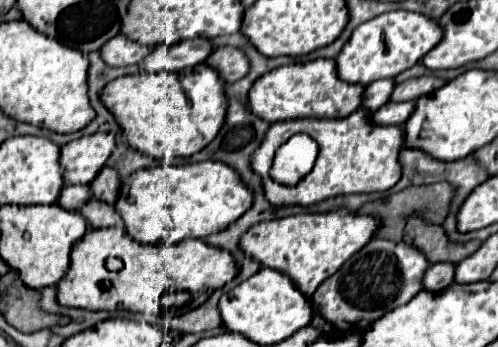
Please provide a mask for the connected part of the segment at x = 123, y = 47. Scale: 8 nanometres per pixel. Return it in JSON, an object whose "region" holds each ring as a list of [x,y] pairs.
{"region":[[[122,34],[108,40],[100,48],[100,56],[104,58],[104,62],[108,62],[108,66],[138,64],[142,60],[142,56],[146,56],[146,52],[148,52],[146,46],[140,46],[132,40],[128,40],[126,36],[122,36]]]}

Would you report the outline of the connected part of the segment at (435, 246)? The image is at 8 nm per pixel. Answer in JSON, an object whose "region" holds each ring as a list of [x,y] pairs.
{"region":[[[408,218],[404,228],[404,242],[416,246],[430,264],[436,262],[460,262],[474,254],[482,242],[466,242],[466,244],[454,244],[446,238],[442,226],[426,224],[420,218]]]}

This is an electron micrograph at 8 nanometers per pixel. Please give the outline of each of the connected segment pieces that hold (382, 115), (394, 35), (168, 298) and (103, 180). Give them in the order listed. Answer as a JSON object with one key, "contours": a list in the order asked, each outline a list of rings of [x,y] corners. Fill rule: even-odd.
{"contours":[[[[386,102],[384,106],[380,106],[376,112],[370,114],[370,122],[372,124],[394,124],[394,126],[402,126],[410,114],[414,112],[414,102]]],[[[406,10],[396,12],[384,12],[364,24],[360,24],[348,38],[348,42],[342,46],[340,54],[334,58],[338,78],[352,84],[370,84],[380,78],[394,78],[406,68],[412,68],[420,62],[420,58],[430,52],[442,38],[440,26],[422,16],[412,14]]],[[[120,226],[112,228],[100,228],[100,230],[88,230],[76,246],[72,246],[70,254],[70,268],[68,274],[56,284],[58,292],[58,304],[70,306],[70,308],[82,308],[82,310],[128,310],[138,314],[152,314],[162,316],[164,312],[184,314],[188,310],[198,308],[206,294],[210,294],[216,288],[222,288],[226,282],[230,282],[236,276],[236,264],[234,258],[226,250],[216,250],[214,246],[208,246],[202,240],[182,240],[178,244],[166,246],[166,244],[138,244],[134,242]],[[110,256],[116,256],[124,262],[120,272],[110,272],[106,268],[106,260]],[[104,280],[108,280],[108,288],[104,288]]],[[[104,166],[104,170],[94,178],[90,192],[92,192],[92,198],[114,204],[118,198],[118,186],[120,186],[120,178],[116,170],[110,166]]]]}

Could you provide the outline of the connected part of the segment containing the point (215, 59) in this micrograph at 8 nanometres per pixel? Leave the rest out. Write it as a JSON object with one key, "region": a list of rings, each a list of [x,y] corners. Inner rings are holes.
{"region":[[[232,46],[216,48],[206,58],[206,64],[212,66],[220,74],[222,82],[226,82],[226,84],[232,84],[232,82],[244,78],[248,72],[248,60],[244,58],[244,52],[238,48],[232,48]]]}

